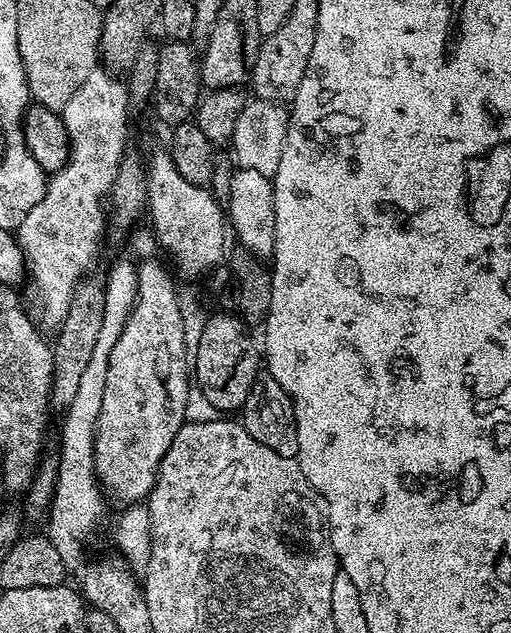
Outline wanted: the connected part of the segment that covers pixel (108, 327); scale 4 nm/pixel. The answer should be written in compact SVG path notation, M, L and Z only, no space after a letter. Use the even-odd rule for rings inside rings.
M119 259L112 263L108 275L105 275L105 296L109 300L104 305L103 324L91 358L83 370L73 401L64 410L66 413L61 427L60 455L56 460L55 489L49 506L51 517L45 529L45 536L60 554L67 577L78 576L86 569L85 541L95 527L95 520L103 511L103 492L95 474L95 431L98 429L101 395L104 394L108 375L109 355L112 354L113 345L127 322L127 314L131 312L133 298L138 296L137 269L138 266L133 261L131 263L127 259ZM114 297L122 297L123 304Z

